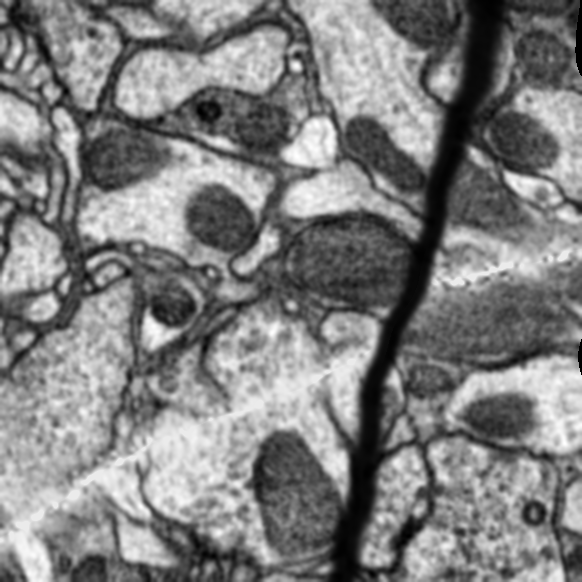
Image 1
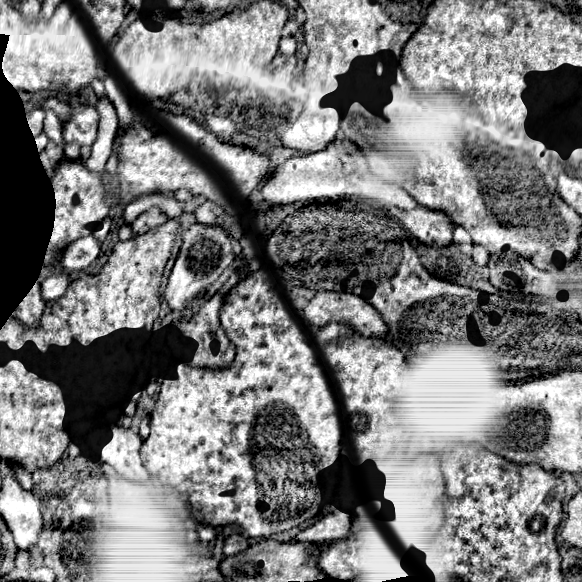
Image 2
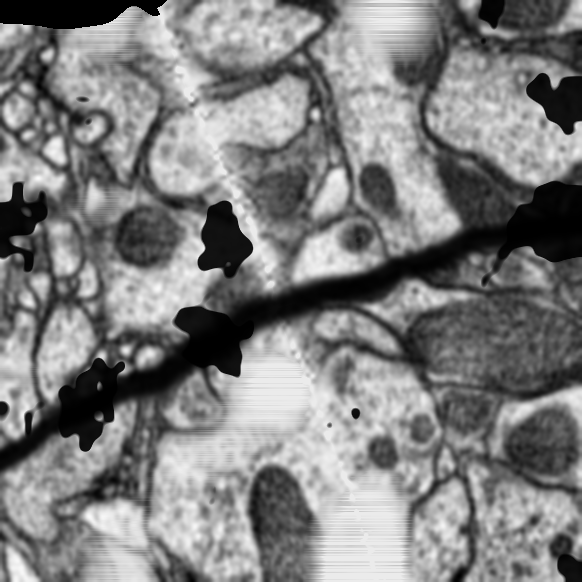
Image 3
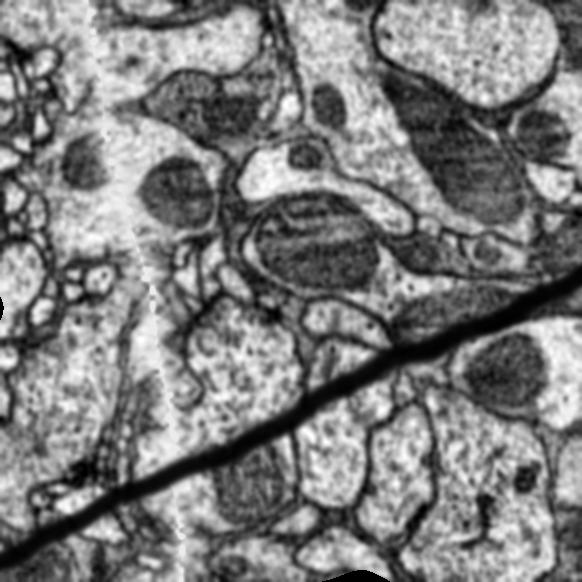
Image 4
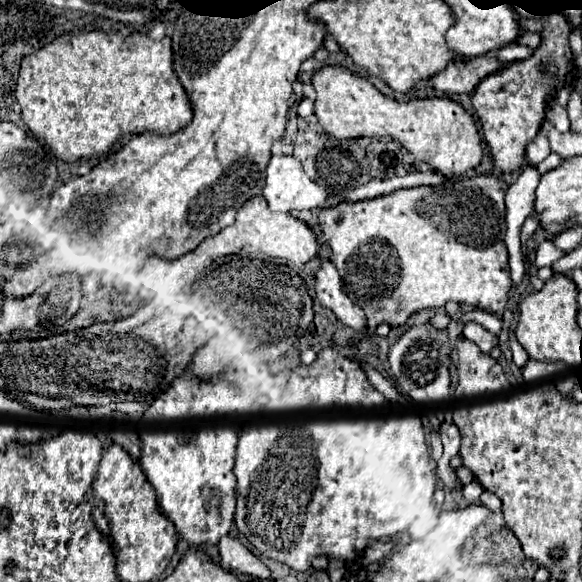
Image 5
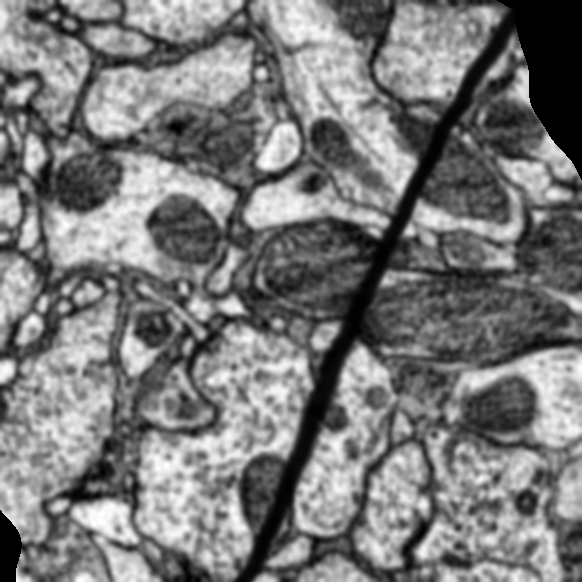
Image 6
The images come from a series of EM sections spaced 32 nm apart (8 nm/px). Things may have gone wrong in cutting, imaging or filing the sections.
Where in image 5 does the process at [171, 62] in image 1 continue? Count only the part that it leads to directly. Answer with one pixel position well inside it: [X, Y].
[436, 131]

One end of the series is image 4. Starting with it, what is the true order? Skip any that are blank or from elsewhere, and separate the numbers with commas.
4, 3, 6, 2, 1, 5

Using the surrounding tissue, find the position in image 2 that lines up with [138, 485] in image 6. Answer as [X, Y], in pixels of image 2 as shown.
[153, 419]

